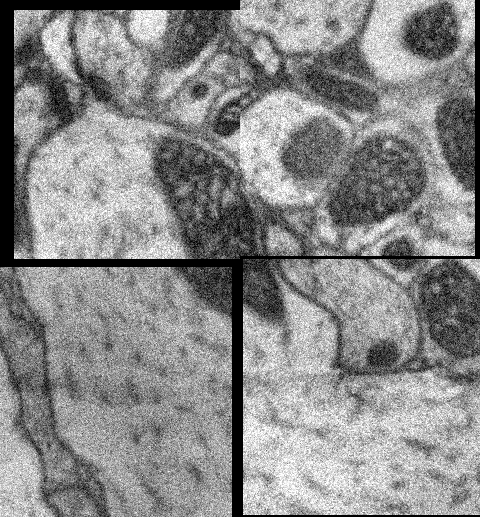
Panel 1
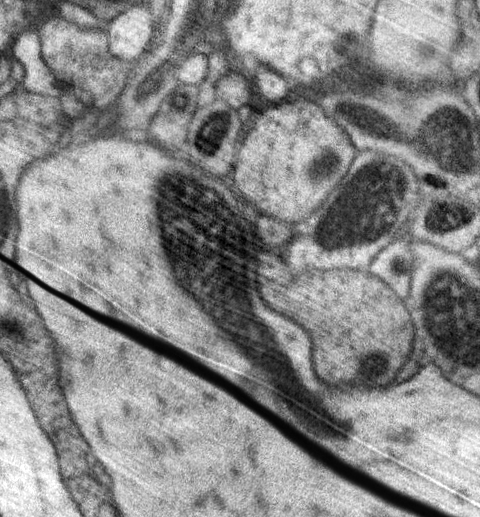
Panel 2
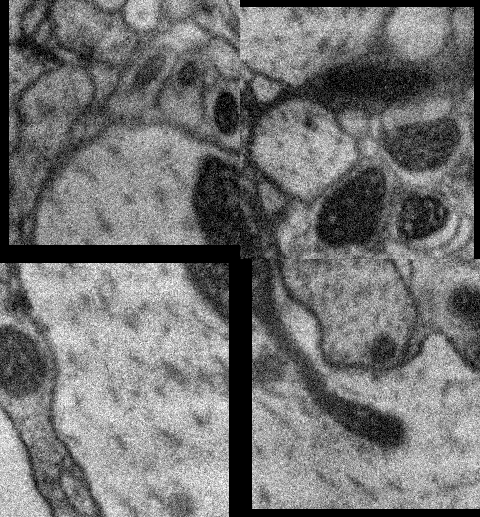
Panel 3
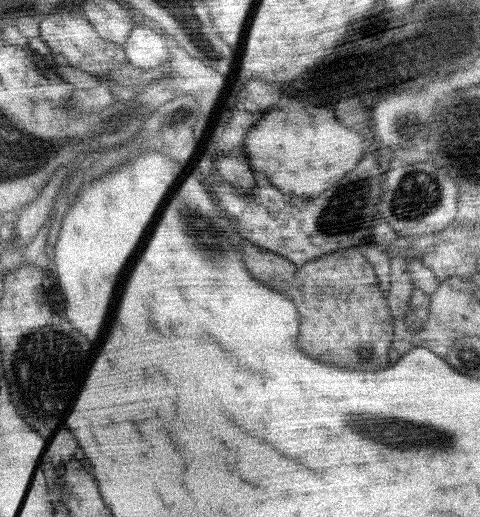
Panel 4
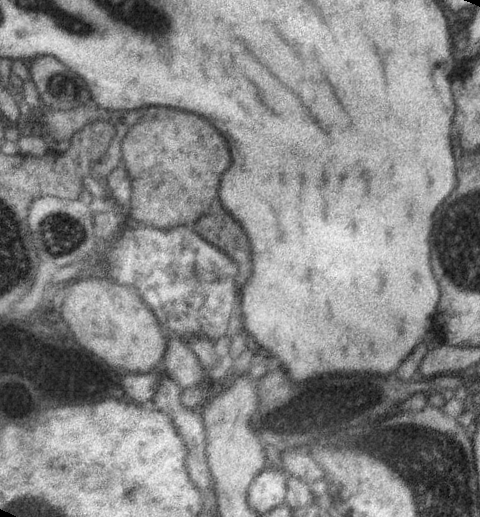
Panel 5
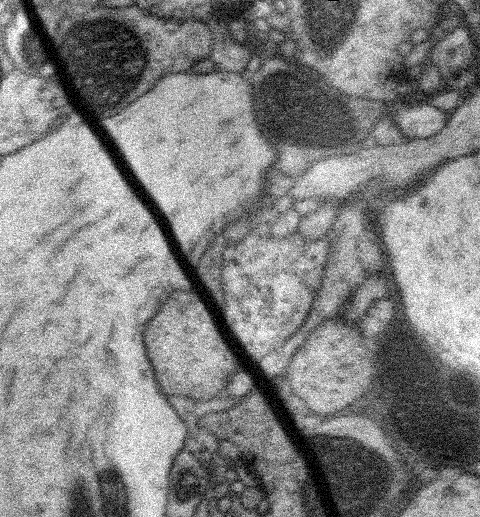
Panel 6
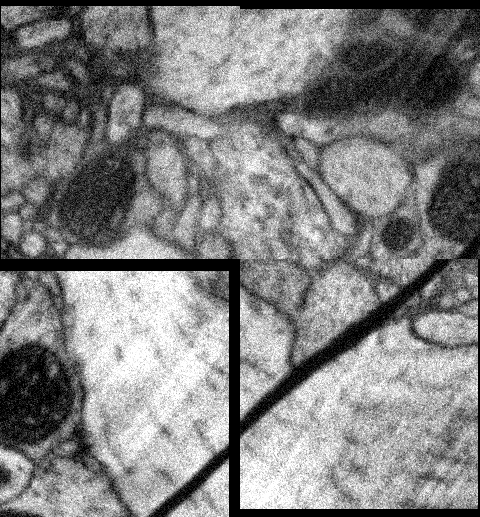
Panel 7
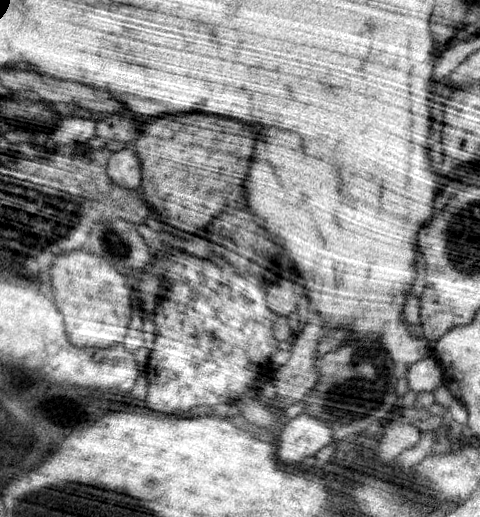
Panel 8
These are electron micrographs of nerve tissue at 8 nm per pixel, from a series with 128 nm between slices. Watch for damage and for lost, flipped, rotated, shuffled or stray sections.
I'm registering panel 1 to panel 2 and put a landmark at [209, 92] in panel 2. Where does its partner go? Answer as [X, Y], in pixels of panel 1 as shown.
[219, 90]

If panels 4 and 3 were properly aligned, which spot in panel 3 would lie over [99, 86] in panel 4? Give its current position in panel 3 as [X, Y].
[95, 68]

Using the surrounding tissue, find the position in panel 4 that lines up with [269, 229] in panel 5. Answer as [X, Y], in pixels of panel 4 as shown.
[214, 281]

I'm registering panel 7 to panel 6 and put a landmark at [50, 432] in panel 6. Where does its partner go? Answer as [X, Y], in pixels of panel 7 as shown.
[389, 451]

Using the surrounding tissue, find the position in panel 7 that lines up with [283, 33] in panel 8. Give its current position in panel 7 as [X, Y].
[279, 469]

